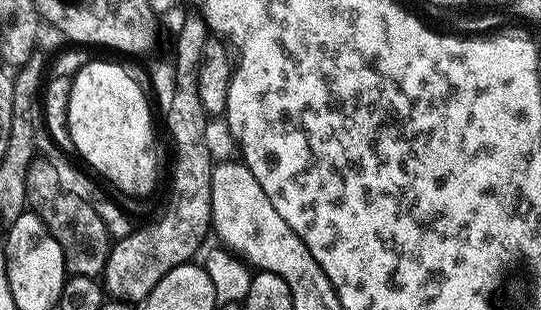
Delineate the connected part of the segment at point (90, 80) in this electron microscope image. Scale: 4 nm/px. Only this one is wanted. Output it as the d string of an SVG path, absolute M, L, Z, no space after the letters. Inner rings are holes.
M90 59L72 77L72 90L68 104L68 134L72 149L97 178L109 181L120 193L128 197L144 197L156 189L160 165L156 162L156 133L152 130L152 109L144 89L123 69L112 61Z

